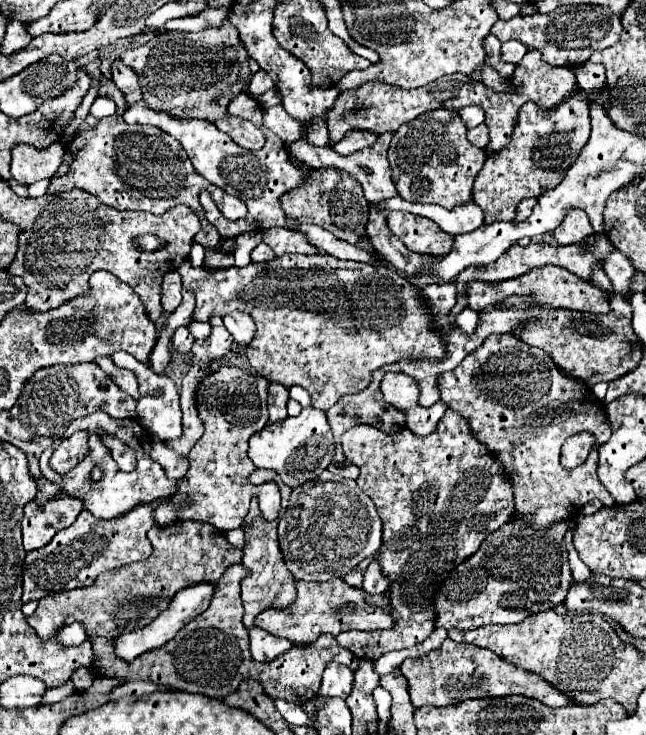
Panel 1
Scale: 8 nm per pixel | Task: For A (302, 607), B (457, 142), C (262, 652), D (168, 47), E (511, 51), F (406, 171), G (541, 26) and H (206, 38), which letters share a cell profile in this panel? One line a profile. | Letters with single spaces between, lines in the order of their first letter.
A
B F
C
D H
E
G

